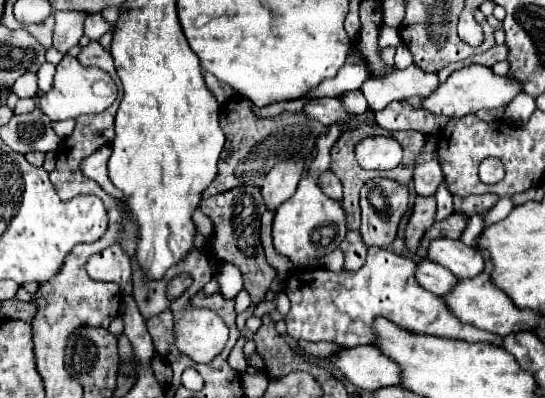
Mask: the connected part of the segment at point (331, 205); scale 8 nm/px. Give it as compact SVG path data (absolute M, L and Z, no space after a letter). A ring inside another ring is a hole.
M310 172L308 178L302 178L300 184L298 184L298 190L292 198L288 198L286 202L282 202L278 208L276 208L276 214L274 214L274 246L278 250L278 254L284 254L288 256L298 268L308 268L308 266L316 266L318 260L322 256L326 256L328 252L336 250L340 246L340 242L346 238L346 214L344 214L344 206L340 200L334 200L330 196L326 196L320 186L318 186L318 174L316 172Z

